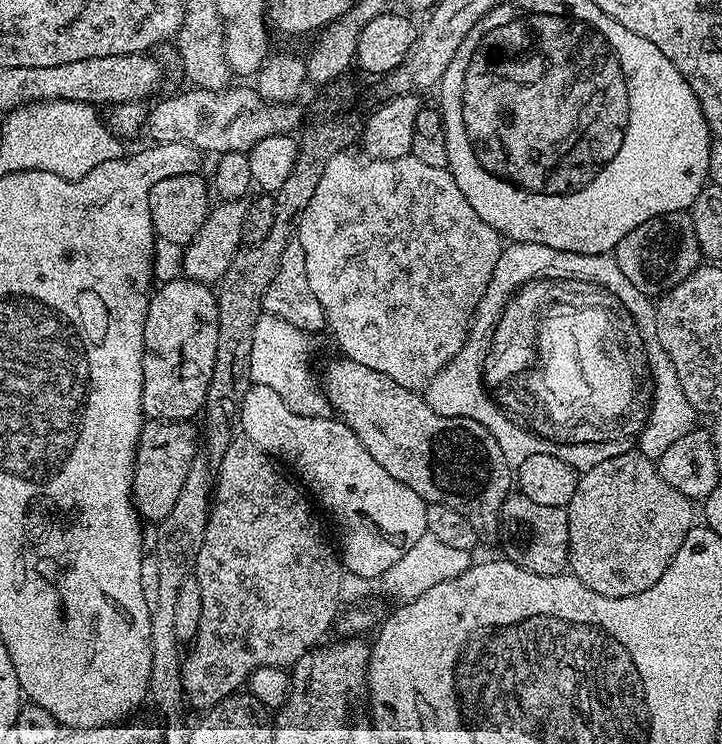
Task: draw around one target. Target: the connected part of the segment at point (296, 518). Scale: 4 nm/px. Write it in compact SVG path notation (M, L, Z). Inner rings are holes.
M240 434L226 446L226 454L222 454L222 462L215 473L206 538L202 538L194 573L198 590L202 590L202 618L192 646L196 648L189 652L187 649L179 679L179 683L184 684L182 692L187 703L199 710L210 709L241 691L250 673L262 666L287 669L298 663L323 641L320 639L324 631L333 627L341 607L342 561L337 549L333 541L332 544L328 541L319 518L312 513L309 497L279 470L273 457Z

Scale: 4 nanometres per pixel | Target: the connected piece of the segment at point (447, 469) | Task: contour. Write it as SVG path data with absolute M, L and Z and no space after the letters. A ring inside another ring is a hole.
M347 358L339 359L329 366L324 380L322 376L323 391L326 393L329 405L334 409L335 415L343 420L346 426L350 426L350 430L354 430L354 434L358 434L362 446L366 446L366 450L370 450L370 455L374 457L374 462L378 462L378 466L382 466L382 470L386 470L386 474L390 474L390 478L398 478L398 482L410 486L410 490L414 490L414 494L421 496L428 504L454 506L454 510L458 510L458 514L464 515L470 521L470 526L474 526L477 537L495 537L500 530L500 511L506 502L506 498L514 488L514 472L506 462L506 458L502 454L502 446L498 446L494 434L490 434L490 430L486 430L486 426L482 426L482 422L474 422L470 418L462 418L461 416L438 414L428 405L427 399L419 391L394 382L394 378L386 378L386 374L378 374L378 370L370 370L370 366L362 366L358 362Z

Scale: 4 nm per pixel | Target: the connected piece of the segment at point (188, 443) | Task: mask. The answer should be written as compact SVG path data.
M148 420L141 430L136 465L132 468L132 498L137 513L145 521L159 522L174 510L186 474L190 474L190 466L198 458L194 425L186 420Z

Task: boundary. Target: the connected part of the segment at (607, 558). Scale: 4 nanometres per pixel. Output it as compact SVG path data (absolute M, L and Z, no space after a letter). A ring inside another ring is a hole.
M639 450L613 451L606 462L598 462L598 466L583 472L574 498L568 503L570 542L567 571L582 582L582 586L606 598L626 598L650 590L650 586L654 586L654 582L666 574L686 534L694 527L692 508L693 501L686 494L678 494L674 486L667 485L657 474L653 457Z

